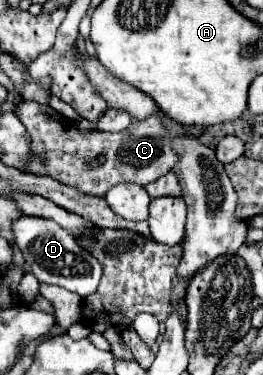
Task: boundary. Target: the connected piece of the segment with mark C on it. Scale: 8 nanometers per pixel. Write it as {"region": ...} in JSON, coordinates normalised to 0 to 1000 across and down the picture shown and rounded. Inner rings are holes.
{"region":[[[84,267],[61,283],[61,309],[99,336],[122,384],[122,411],[91,437],[91,453],[144,469],[190,469],[243,496],[304,507],[312,517],[395,523],[426,496],[464,485],[555,496],[563,485],[608,475],[608,464],[654,453],[654,443],[669,437],[669,411],[654,411],[646,400],[646,368],[639,357],[624,357],[624,341],[608,336],[608,325],[593,325],[593,315],[502,325],[487,347],[426,357],[380,347],[312,352],[289,325],[228,309],[190,277],[160,283],[114,267]],[[380,411],[403,416],[395,437],[365,437],[365,421]],[[335,427],[357,437],[327,443],[319,432]]]}

